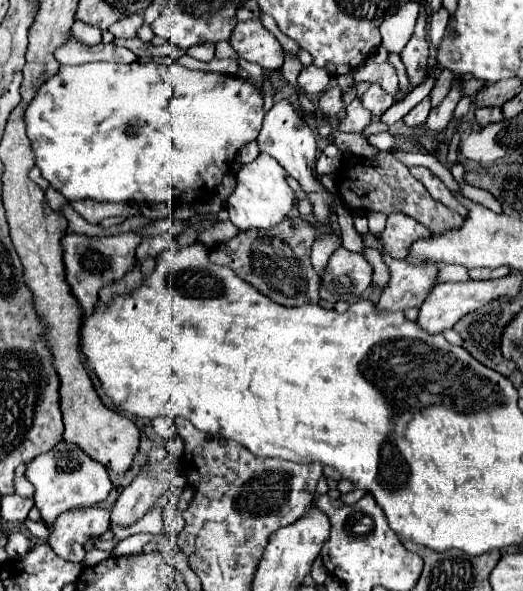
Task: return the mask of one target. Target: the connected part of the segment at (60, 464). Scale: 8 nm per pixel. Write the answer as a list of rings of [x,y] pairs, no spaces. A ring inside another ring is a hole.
[[[59,441],[49,453],[37,455],[33,461],[27,463],[25,477],[35,487],[35,507],[39,509],[43,521],[51,527],[57,515],[73,509],[73,507],[91,507],[103,501],[111,491],[109,475],[105,473],[103,465],[93,461],[87,453],[83,453],[77,445],[67,441]]]

